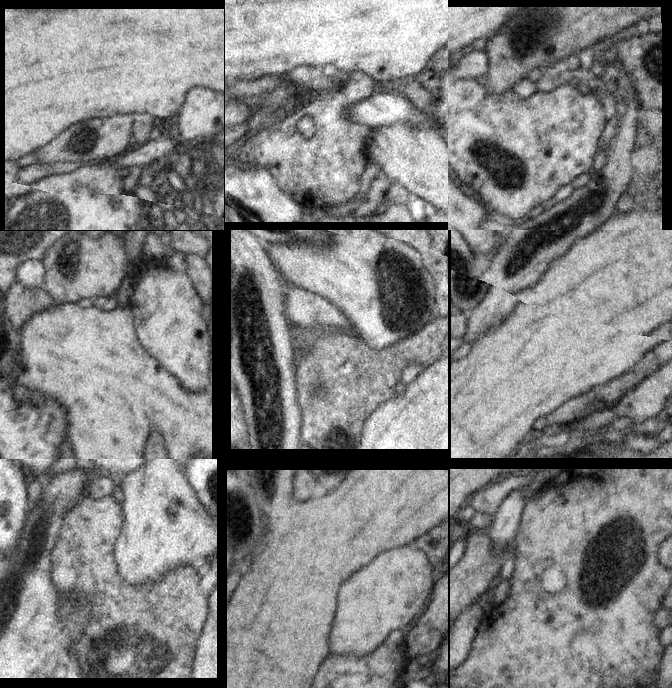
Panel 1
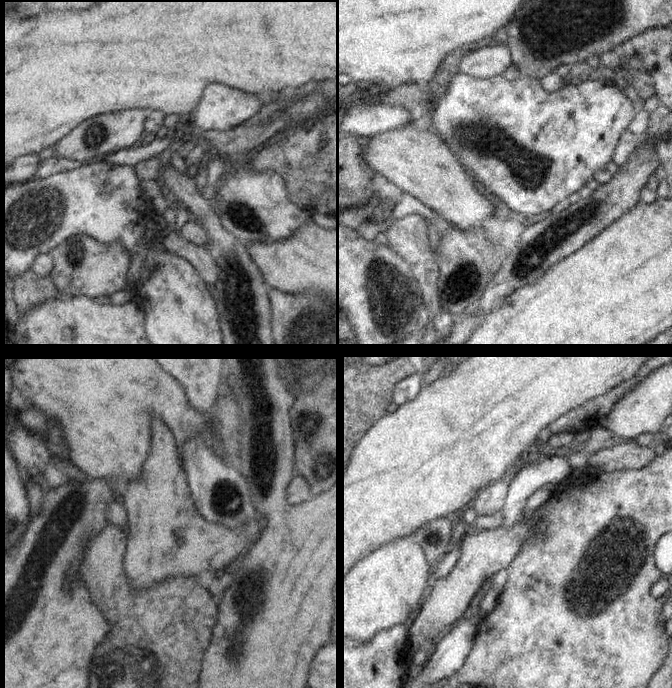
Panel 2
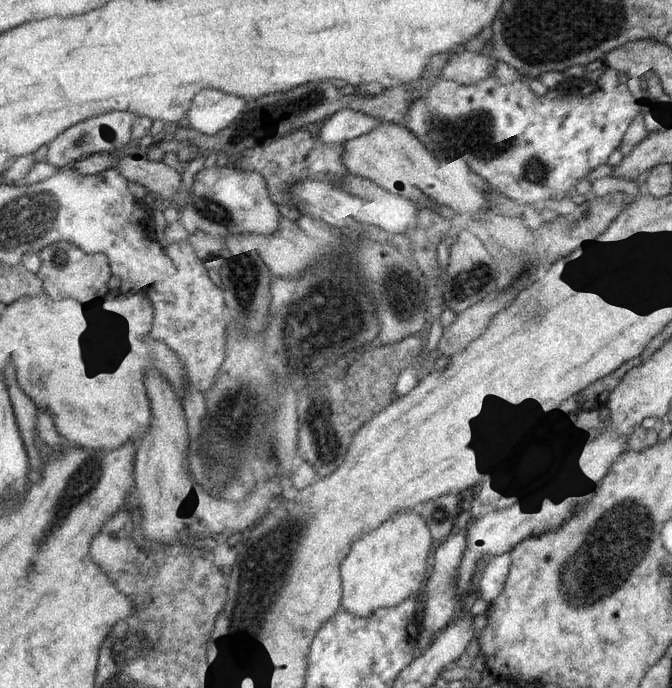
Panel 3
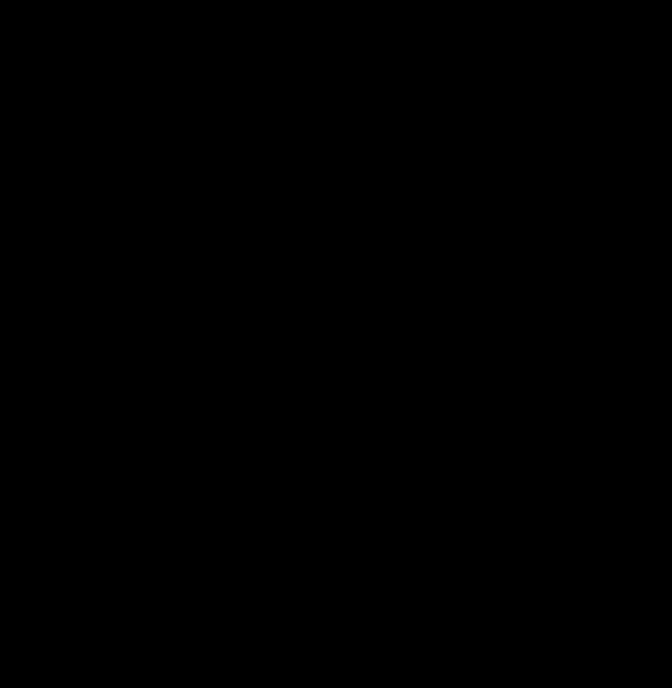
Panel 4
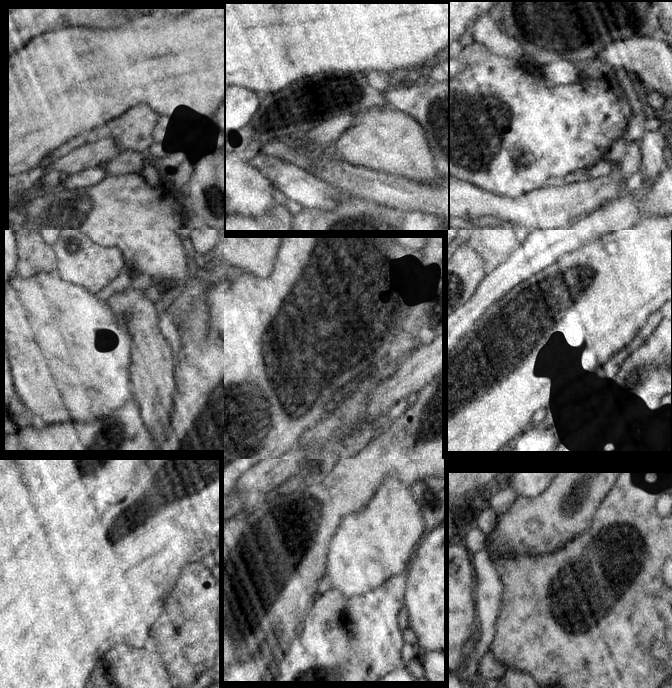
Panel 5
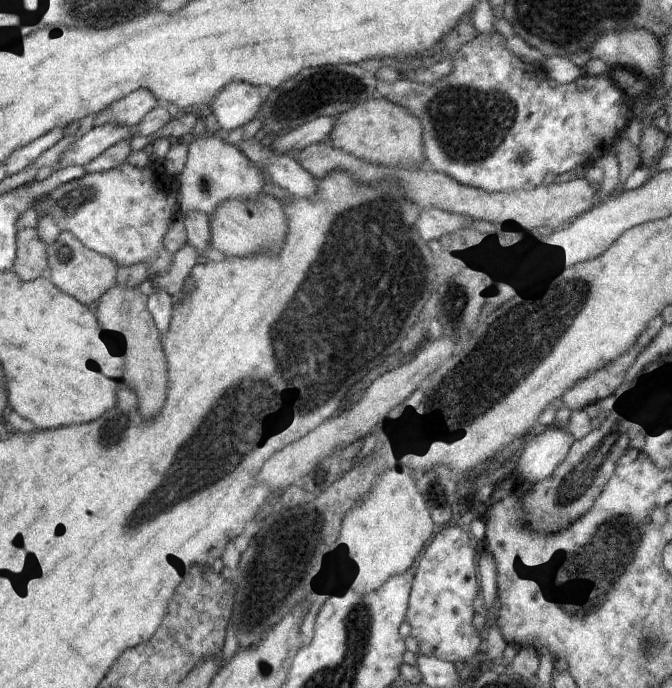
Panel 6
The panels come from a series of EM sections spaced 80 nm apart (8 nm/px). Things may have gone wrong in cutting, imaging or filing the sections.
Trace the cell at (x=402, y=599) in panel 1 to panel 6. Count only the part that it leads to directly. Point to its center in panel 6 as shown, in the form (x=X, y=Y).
(x=381, y=537)

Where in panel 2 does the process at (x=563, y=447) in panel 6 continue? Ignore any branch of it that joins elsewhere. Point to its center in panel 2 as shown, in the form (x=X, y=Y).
(x=531, y=476)

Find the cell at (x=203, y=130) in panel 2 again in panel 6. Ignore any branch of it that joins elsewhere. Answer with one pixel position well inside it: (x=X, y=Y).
(x=237, y=104)

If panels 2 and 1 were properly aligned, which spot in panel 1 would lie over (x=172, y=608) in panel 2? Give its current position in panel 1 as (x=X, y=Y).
(x=169, y=586)

